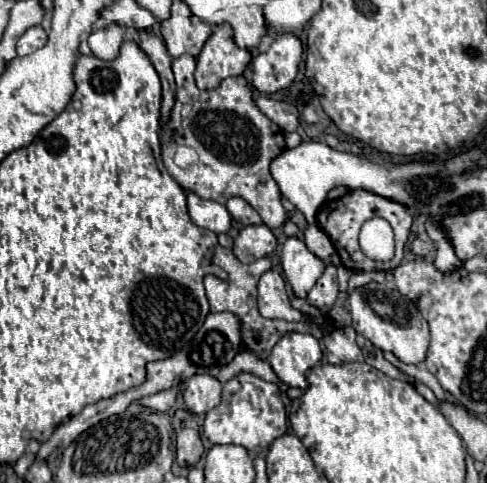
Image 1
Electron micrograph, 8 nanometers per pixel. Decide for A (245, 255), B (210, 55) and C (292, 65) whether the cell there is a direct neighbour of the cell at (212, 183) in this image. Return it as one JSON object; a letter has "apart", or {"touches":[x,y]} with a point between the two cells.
{"A":{"touches":[268,226]},"B":{"touches":[215,87]},"C":{"touches":[251,85]}}

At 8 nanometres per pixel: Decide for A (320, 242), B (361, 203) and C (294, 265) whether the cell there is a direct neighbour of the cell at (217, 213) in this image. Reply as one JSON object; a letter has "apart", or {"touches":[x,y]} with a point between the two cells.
{"A":"apart","B":"apart","C":"apart"}

